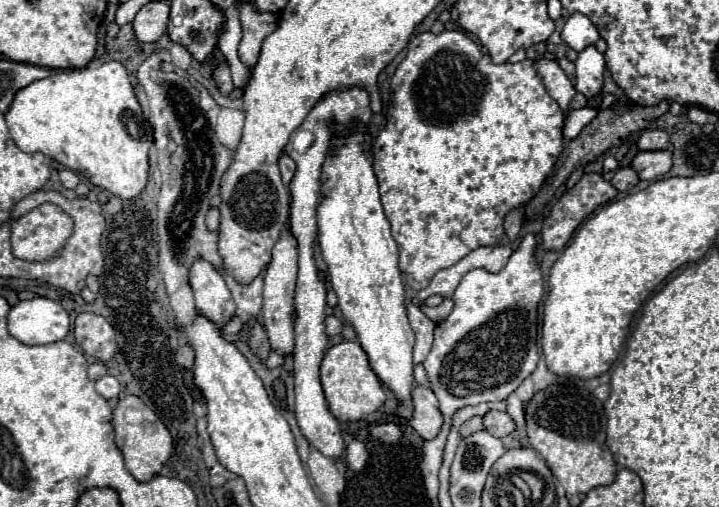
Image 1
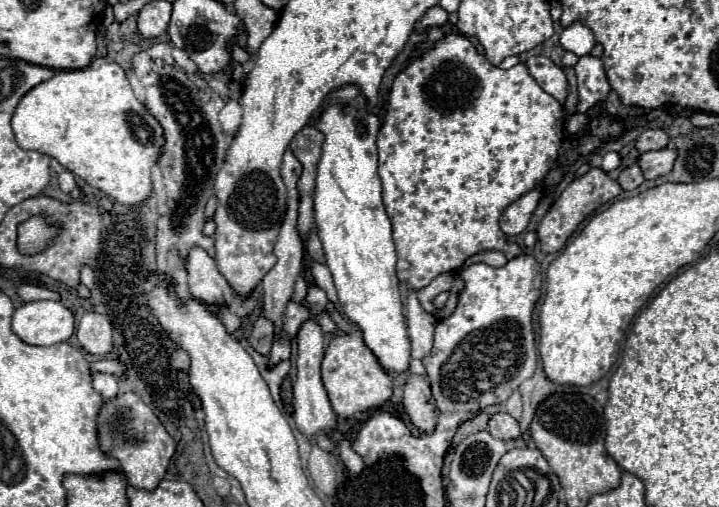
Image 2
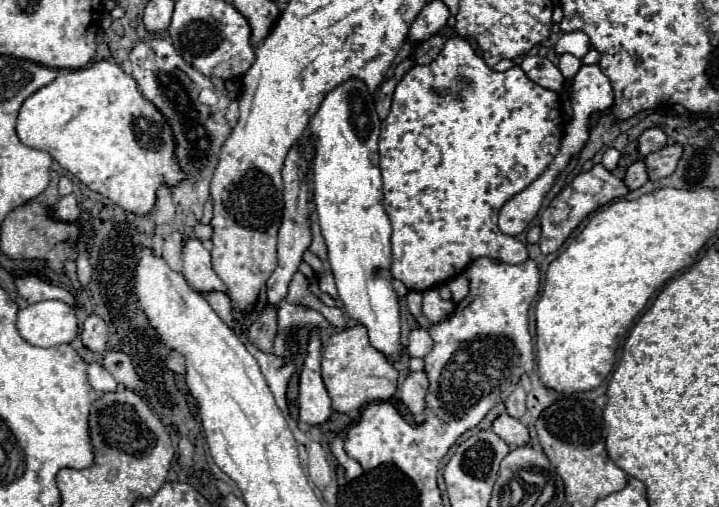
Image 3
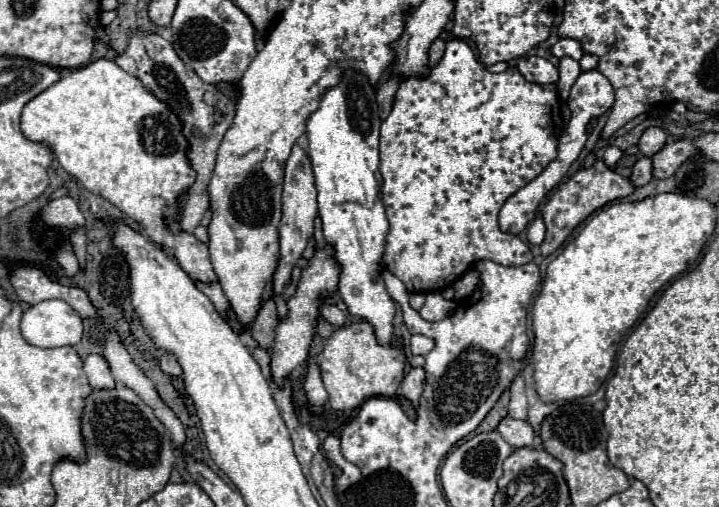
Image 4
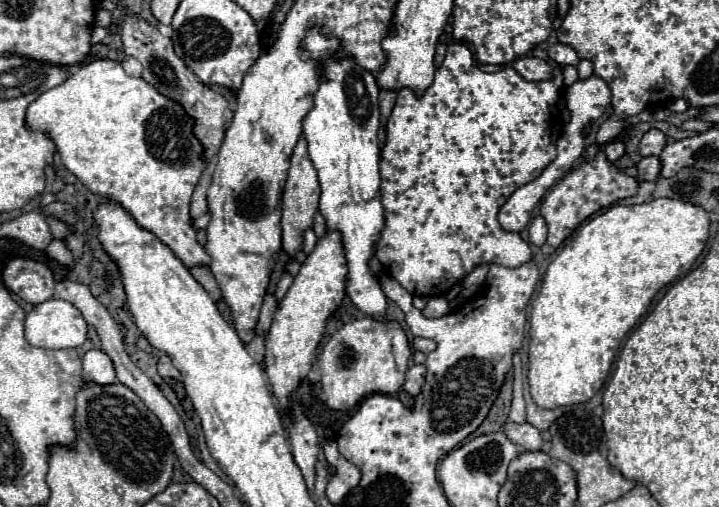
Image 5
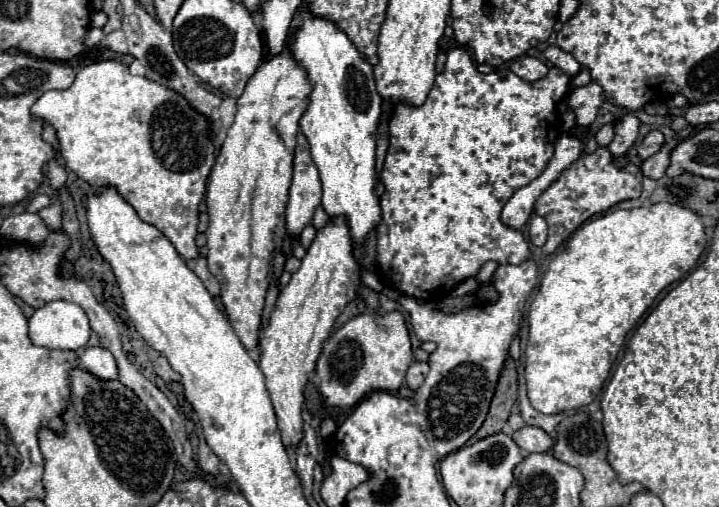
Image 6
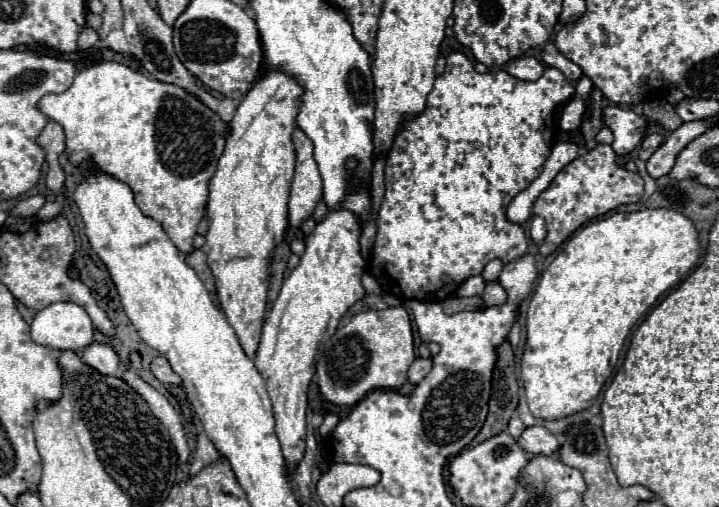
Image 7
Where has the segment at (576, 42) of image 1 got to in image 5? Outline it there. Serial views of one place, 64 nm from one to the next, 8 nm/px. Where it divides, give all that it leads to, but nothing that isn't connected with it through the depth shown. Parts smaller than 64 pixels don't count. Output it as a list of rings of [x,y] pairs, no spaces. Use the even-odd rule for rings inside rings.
[[[554,44],[548,48],[548,56],[558,62],[560,66],[576,66],[580,62],[580,58],[576,56],[576,52],[566,46],[566,44]]]

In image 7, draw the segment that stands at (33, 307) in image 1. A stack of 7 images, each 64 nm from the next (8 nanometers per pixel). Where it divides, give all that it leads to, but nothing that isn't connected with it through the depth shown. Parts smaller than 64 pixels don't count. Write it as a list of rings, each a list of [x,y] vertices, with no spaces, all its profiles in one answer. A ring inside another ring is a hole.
[[[56,302],[50,304],[48,308],[40,310],[34,318],[34,322],[30,324],[30,332],[32,332],[32,340],[36,344],[44,344],[56,350],[74,350],[78,352],[80,348],[84,348],[86,344],[92,344],[92,336],[94,336],[94,326],[90,316],[86,314],[86,310],[74,302]]]

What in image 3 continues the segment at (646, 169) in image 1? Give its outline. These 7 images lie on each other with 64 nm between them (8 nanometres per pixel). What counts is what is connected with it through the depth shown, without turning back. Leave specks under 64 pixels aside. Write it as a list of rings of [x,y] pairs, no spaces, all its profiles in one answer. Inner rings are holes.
[[[674,142],[674,144],[666,144],[666,148],[646,156],[644,160],[648,166],[650,180],[660,180],[660,178],[670,176],[676,170],[678,160],[682,158],[682,152],[684,152],[684,148]]]

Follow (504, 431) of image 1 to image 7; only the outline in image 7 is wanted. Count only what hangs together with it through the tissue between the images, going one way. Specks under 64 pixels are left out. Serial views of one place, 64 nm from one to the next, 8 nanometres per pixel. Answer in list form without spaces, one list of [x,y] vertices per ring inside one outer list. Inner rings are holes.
[[[532,426],[522,432],[518,444],[532,456],[558,456],[560,442],[558,438],[542,426]]]

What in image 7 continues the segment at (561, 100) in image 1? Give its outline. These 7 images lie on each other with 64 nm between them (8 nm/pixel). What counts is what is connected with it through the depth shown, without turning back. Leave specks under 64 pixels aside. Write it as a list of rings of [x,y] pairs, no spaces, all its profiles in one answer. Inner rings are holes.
[[[520,56],[520,58],[512,60],[512,62],[508,62],[504,66],[504,70],[510,76],[520,78],[520,80],[538,80],[542,76],[542,72],[544,72],[542,64],[532,56]]]

